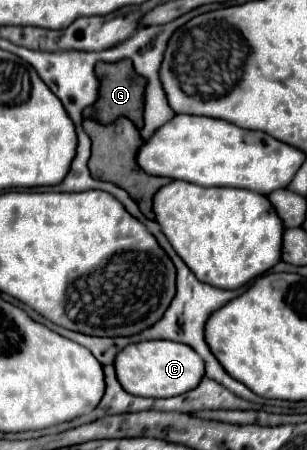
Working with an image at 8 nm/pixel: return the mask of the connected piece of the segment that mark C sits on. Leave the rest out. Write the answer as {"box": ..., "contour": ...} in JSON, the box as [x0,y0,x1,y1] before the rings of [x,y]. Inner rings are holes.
{"box":[114,341,204,397],"contour":[[[140,341],[126,345],[114,359],[116,377],[124,391],[136,397],[170,397],[196,387],[204,377],[204,361],[188,345],[174,341]]]}

